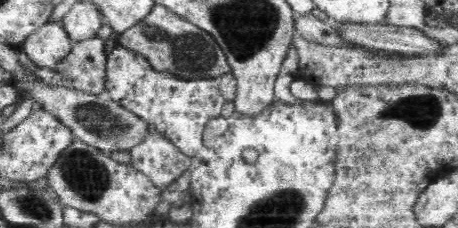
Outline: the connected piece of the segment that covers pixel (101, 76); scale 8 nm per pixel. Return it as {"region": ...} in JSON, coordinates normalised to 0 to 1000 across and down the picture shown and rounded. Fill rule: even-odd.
{"region":[[[227,171],[177,175],[159,193],[155,228],[116,316],[140,333],[159,395],[214,421],[231,390],[236,246]]]}

